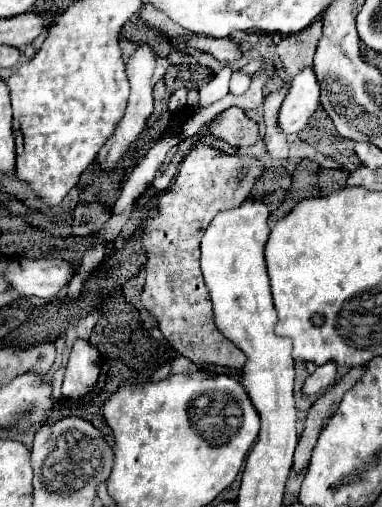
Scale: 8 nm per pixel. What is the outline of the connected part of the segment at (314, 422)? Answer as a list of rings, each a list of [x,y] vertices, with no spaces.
[[[357,366],[357,368],[351,368],[343,378],[337,380],[337,384],[333,384],[307,412],[307,418],[305,418],[305,430],[299,438],[299,444],[297,444],[297,450],[295,450],[295,458],[293,458],[293,470],[295,472],[303,472],[307,466],[309,466],[309,458],[313,454],[313,448],[319,440],[319,434],[321,430],[325,428],[325,424],[329,422],[329,418],[335,414],[343,394],[353,388],[353,384],[363,376],[365,372],[365,366]]]

